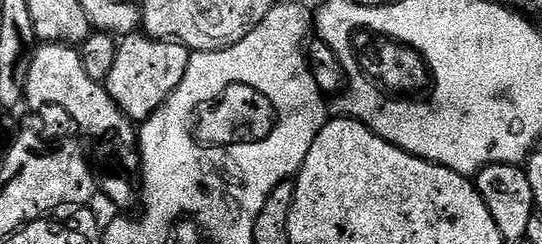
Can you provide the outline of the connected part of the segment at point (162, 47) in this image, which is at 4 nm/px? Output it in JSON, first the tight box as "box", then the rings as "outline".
{"box":[105,34,191,121],"outline":[[[146,34],[124,36],[119,40],[113,71],[105,82],[106,90],[128,121],[148,120],[181,86],[181,78],[189,70],[191,53],[191,49],[175,40],[153,40]]]}

